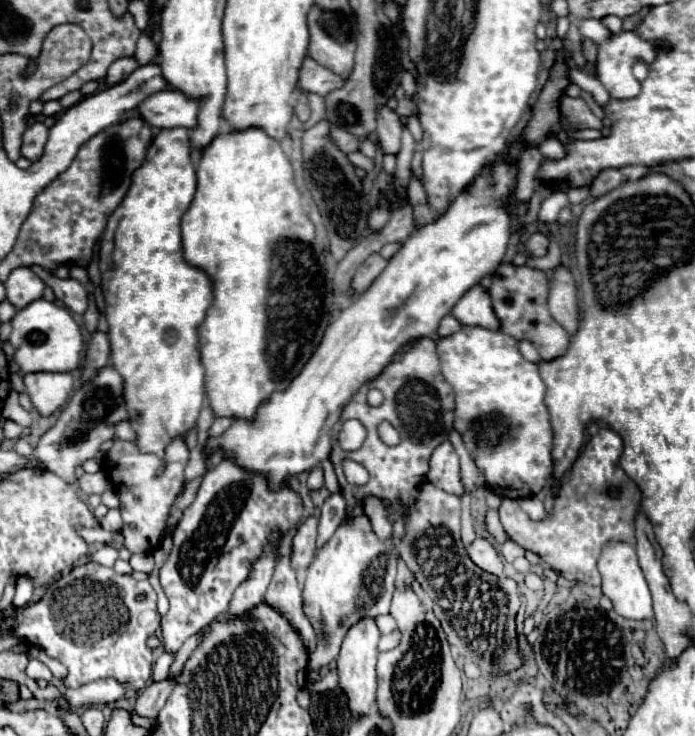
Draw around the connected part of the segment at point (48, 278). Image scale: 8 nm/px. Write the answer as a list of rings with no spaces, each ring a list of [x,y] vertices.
[[[40,273],[40,277],[48,287],[52,287],[56,299],[62,301],[72,313],[82,315],[88,309],[88,293],[76,279],[58,279],[50,273]]]

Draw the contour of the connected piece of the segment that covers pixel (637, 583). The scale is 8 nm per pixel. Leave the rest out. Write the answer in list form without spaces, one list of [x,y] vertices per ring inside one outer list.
[[[608,541],[608,545],[604,545],[604,549],[602,549],[598,569],[602,575],[602,593],[612,601],[614,611],[618,615],[622,615],[626,619],[650,619],[650,617],[654,617],[650,589],[646,585],[646,579],[644,579],[640,565],[638,565],[636,551],[630,543]]]

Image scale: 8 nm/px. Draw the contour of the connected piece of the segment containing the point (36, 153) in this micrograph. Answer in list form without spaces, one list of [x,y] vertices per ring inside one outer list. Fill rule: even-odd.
[[[32,123],[22,137],[22,155],[30,161],[38,161],[48,141],[48,127],[44,123]]]

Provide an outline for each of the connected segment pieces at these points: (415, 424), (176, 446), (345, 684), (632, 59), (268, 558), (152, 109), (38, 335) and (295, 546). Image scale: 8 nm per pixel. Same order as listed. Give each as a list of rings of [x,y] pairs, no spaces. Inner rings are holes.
[[[428,337],[412,341],[404,345],[394,361],[366,387],[380,389],[384,393],[384,403],[380,407],[370,407],[366,403],[366,393],[368,391],[358,391],[352,401],[344,407],[338,425],[332,431],[332,453],[330,461],[336,469],[338,483],[340,483],[340,493],[346,499],[346,515],[350,519],[352,509],[362,503],[366,497],[378,497],[384,503],[386,517],[390,523],[398,519],[398,515],[406,515],[408,509],[414,505],[420,485],[424,485],[428,479],[428,457],[432,455],[432,449],[440,445],[440,441],[448,439],[448,433],[452,431],[452,421],[454,421],[454,391],[448,385],[448,381],[442,377],[440,371],[440,361],[436,355],[436,343]],[[346,419],[360,419],[362,425],[366,427],[366,439],[358,451],[344,451],[338,445],[338,429],[340,423]],[[382,421],[388,421],[394,425],[394,429],[400,433],[400,443],[390,447],[386,445],[380,435],[378,435],[378,425]],[[342,459],[352,459],[356,463],[362,463],[366,471],[370,473],[370,481],[362,487],[350,485],[342,473]],[[392,505],[400,505],[400,513],[392,509]]]
[[[116,439],[104,463],[108,471],[114,471],[116,467],[120,469],[120,481],[114,481],[114,489],[120,495],[120,511],[124,519],[124,547],[130,553],[152,553],[166,535],[166,521],[170,509],[178,493],[184,489],[184,467],[188,463],[188,447],[184,439],[172,439],[166,445],[162,457],[154,453],[142,453],[136,443]]]
[[[360,619],[344,637],[340,655],[338,655],[338,687],[346,697],[352,719],[364,717],[364,713],[374,713],[376,703],[376,653],[378,653],[380,631],[374,619]]]
[[[586,19],[580,25],[580,33],[586,39],[592,39],[598,45],[598,79],[602,81],[602,85],[606,87],[606,91],[614,97],[614,99],[630,99],[636,97],[638,93],[634,93],[634,75],[632,75],[632,67],[638,61],[644,61],[646,65],[650,65],[656,59],[656,47],[652,41],[642,39],[636,31],[620,31],[620,33],[612,33],[602,19]]]
[[[268,547],[264,551],[264,555],[254,563],[248,579],[234,591],[234,597],[232,597],[230,607],[226,611],[228,619],[250,615],[252,609],[262,603],[264,593],[268,589],[272,573],[274,573],[276,557],[278,557],[278,549],[270,549]]]
[[[160,91],[148,97],[138,113],[154,127],[170,129],[170,127],[190,127],[198,125],[198,109],[200,99],[188,97],[178,91]]]
[[[36,299],[16,313],[16,317],[12,319],[10,343],[16,349],[14,361],[24,373],[76,371],[80,365],[80,353],[84,347],[80,327],[74,321],[72,313],[66,307],[60,307],[58,303],[50,303],[46,299]]]
[[[308,517],[294,535],[292,543],[292,569],[304,569],[316,557],[316,535],[318,535],[318,517]]]

